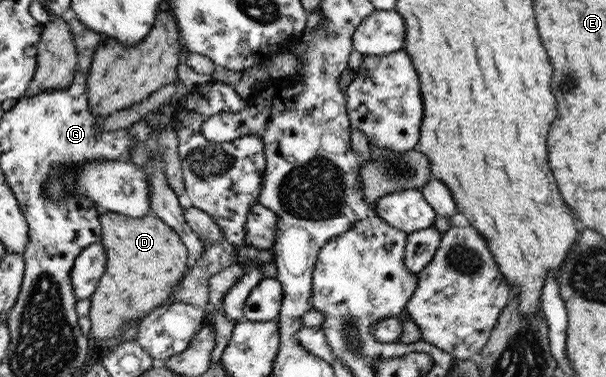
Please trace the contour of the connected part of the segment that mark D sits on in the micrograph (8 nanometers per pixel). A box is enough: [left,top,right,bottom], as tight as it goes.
[90,210,192,339]

